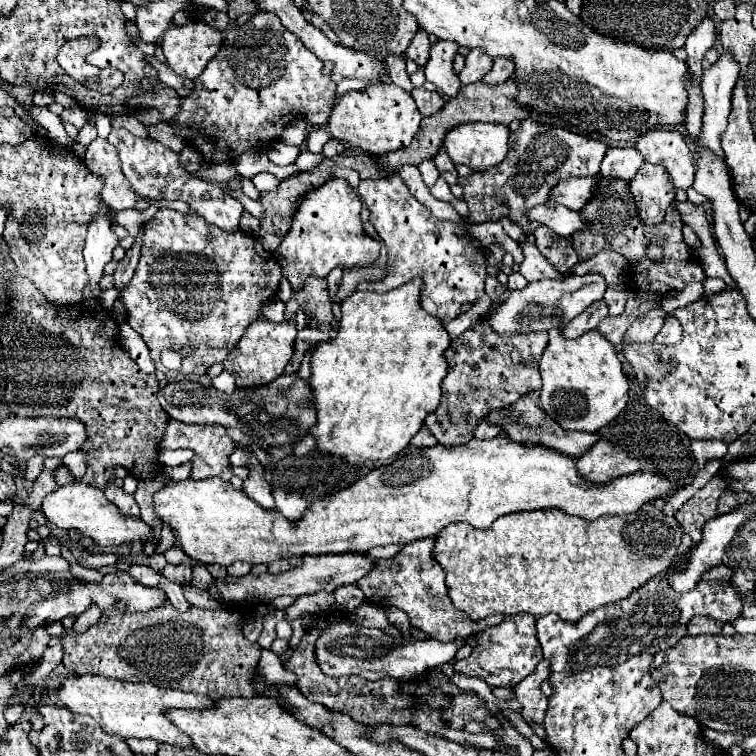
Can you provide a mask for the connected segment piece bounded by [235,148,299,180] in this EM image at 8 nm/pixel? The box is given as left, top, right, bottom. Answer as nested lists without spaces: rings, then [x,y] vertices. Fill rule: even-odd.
[[[251,148],[251,150],[243,152],[243,154],[237,158],[237,160],[235,160],[235,170],[237,170],[237,174],[243,176],[243,178],[253,178],[253,176],[259,174],[259,172],[271,172],[271,174],[275,174],[279,180],[289,178],[289,176],[293,176],[293,174],[299,172],[295,164],[285,166],[285,168],[275,166],[275,164],[267,158],[267,154],[265,154],[263,150],[257,150],[257,148]]]

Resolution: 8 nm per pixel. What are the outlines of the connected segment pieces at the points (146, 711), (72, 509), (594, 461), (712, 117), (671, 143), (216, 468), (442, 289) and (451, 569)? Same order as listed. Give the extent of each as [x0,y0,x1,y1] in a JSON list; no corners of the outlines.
[[59,676,215,748],[41,480,151,548],[575,440,639,482],[701,50,739,158],[635,130,695,188],[161,420,235,480],[357,176,487,322],[433,506,681,620]]

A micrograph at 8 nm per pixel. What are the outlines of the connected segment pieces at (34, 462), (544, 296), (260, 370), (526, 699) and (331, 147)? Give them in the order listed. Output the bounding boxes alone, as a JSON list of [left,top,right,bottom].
[[25,456,43,482],[481,274,607,336],[223,320,297,388],[515,662,551,722],[321,140,345,158]]

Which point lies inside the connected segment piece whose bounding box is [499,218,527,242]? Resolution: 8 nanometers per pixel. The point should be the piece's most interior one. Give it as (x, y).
(513, 230)

